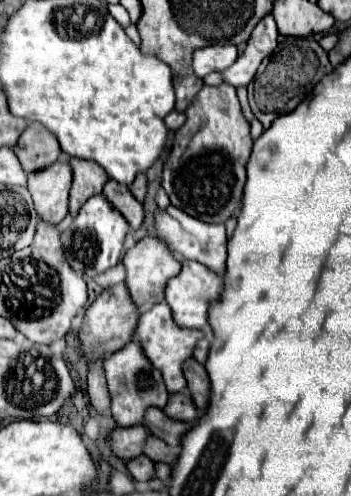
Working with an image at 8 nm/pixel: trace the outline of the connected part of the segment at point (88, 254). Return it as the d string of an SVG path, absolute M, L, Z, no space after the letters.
M102 194L92 196L80 208L70 228L62 230L62 244L64 244L64 250L72 268L82 274L98 276L106 272L108 268L116 266L124 254L124 238L126 238L128 228L130 224L126 222L126 218L122 218L122 214L114 206L110 206L110 202Z

